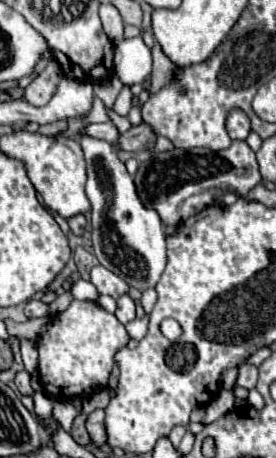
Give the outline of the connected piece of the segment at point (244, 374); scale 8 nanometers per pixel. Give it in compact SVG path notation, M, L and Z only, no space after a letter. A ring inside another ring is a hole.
M242 364L238 368L238 378L236 378L234 386L244 386L250 390L256 386L256 380L258 380L258 368L252 364Z

